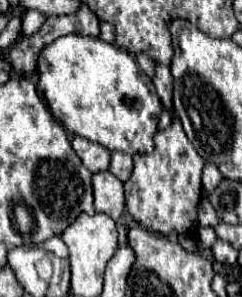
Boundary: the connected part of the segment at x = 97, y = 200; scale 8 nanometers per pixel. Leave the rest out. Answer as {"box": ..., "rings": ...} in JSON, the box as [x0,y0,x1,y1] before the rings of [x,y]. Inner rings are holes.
{"box":[92,171,124,221],"rings":[[[100,171],[92,177],[94,207],[98,213],[106,213],[114,221],[124,211],[124,185],[110,171]]]}

